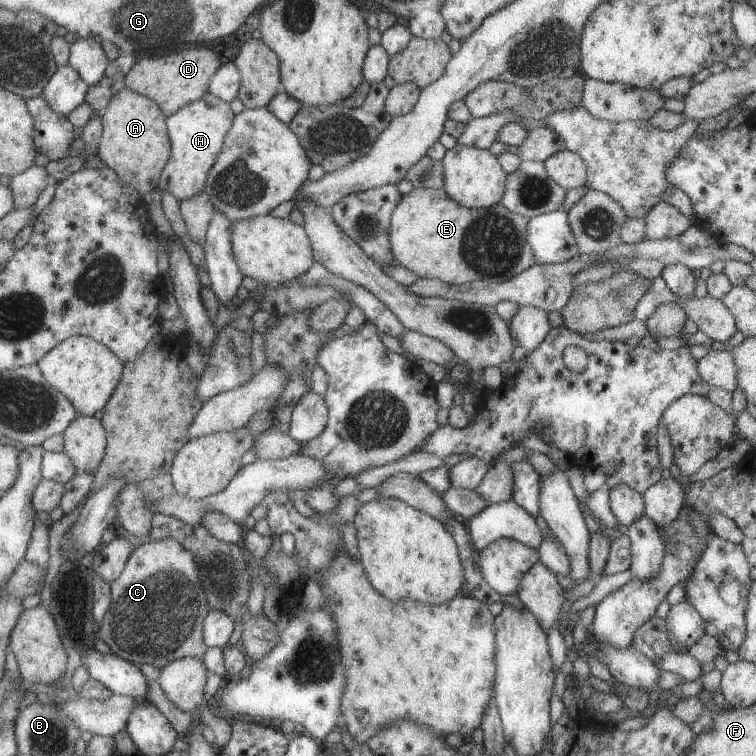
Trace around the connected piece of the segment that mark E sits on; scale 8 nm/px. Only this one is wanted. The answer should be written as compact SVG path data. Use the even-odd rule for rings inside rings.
M412 189L392 214L391 250L400 265L417 274L420 279L434 279L451 285L474 281L502 284L536 265L536 258L526 240L528 218L516 214L502 203L488 208L468 208L454 202L444 189Z

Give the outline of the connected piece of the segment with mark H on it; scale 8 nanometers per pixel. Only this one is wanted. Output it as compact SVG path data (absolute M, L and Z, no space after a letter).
M210 92L167 116L166 126L171 144L170 160L162 170L157 190L174 194L180 201L204 193L208 175L218 160L218 154L222 152L224 138L230 132L233 122L234 113L230 103Z

